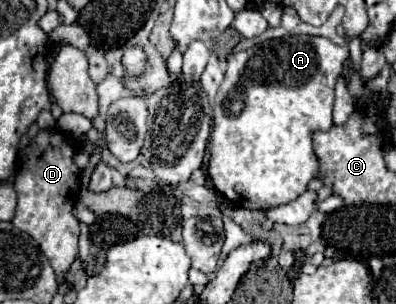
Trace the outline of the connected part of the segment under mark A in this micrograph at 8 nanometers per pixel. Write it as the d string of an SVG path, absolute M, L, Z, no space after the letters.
M285 35L227 57L225 81L215 97L213 131L209 137L209 177L221 195L239 207L267 211L305 193L307 183L313 181L319 167L311 133L315 129L329 131L333 125L333 89L347 57L347 45L335 45L325 37L309 35Z

